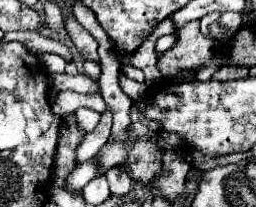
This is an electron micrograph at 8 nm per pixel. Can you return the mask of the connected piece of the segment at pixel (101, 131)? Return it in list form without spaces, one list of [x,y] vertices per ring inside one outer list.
[[[106,111],[98,123],[98,127],[90,133],[84,133],[84,139],[82,139],[82,145],[78,145],[78,151],[76,151],[76,163],[82,163],[86,159],[92,159],[98,149],[108,141],[110,137],[110,127],[112,127],[112,113]]]

